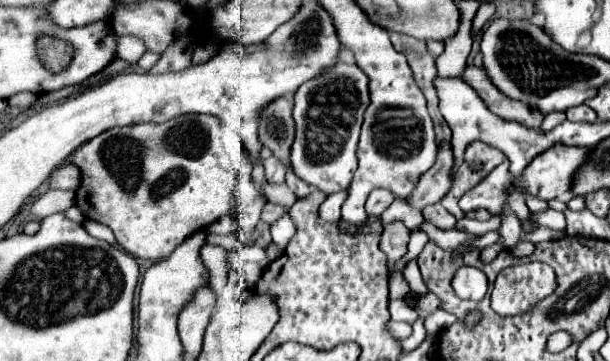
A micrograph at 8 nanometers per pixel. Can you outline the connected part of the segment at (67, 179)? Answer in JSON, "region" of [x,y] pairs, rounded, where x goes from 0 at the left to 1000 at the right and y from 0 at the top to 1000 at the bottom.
{"region":[[[105,457],[82,490],[82,524],[125,529],[131,518],[131,468],[125,457]]]}

